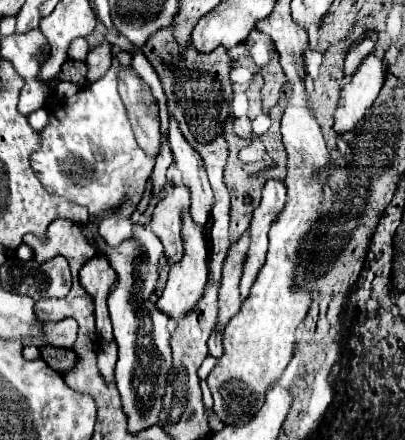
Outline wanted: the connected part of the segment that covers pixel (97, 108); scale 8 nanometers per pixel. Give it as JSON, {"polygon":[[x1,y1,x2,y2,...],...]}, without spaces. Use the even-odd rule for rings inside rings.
{"polygon":[[113,64,103,78,81,88,75,96,67,98,57,110,53,110,49,116,49,124,39,132,41,146,31,156,31,168,37,172,37,178,41,180,41,184,49,192,63,196,65,200,69,200,73,204,85,206,91,216,99,218,99,234,113,248,119,246,123,240,133,238,131,214,135,212,135,208,139,204,139,188,147,186,147,176,153,172,153,166,155,166,155,158,147,156,139,148,139,144,133,136,129,116,127,116,121,96,117,92,119,70,121,68,117,64],[125,120,127,120,127,136,103,136,103,134,123,126]]}

